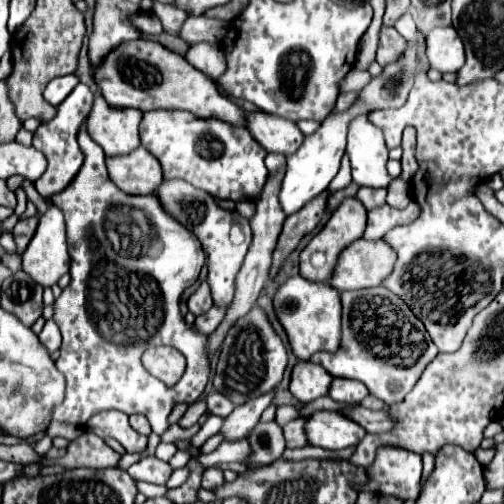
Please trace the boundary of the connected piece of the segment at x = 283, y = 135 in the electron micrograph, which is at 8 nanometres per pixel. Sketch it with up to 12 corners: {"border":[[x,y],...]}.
{"border":[[247,112],[245,128],[267,152],[289,156],[303,142],[295,122]]}

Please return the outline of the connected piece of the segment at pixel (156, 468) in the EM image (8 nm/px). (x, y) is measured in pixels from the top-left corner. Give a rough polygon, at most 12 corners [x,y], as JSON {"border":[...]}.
{"border":[[143,458],[127,470],[135,480],[165,484],[173,472],[169,462]]}

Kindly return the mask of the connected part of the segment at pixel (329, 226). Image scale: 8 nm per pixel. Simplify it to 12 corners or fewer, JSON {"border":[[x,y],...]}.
{"border":[[345,198],[301,250],[301,276],[327,282],[367,212]]}

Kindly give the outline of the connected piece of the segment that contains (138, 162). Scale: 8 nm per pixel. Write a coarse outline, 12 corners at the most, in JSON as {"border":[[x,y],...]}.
{"border":[[143,146],[105,160],[127,194],[153,194],[163,182],[157,158]]}

